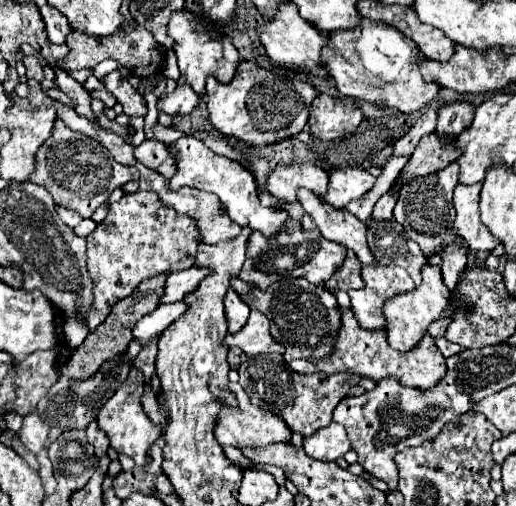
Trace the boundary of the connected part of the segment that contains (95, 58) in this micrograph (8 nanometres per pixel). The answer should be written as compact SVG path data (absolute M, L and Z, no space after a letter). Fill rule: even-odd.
M140 25L132 33L118 31L118 33L108 35L108 37L94 37L94 35L86 35L86 33L80 33L80 31L72 31L70 37L68 37L70 53L64 57L64 61L60 63L60 67L64 71L94 69L104 59L116 59L120 65L124 65L126 69L130 69L134 75L138 75L138 77L150 77L150 75L160 73L162 67L164 67L164 55L154 49L154 43L156 41L154 41L152 33L148 33L148 29L144 29Z

